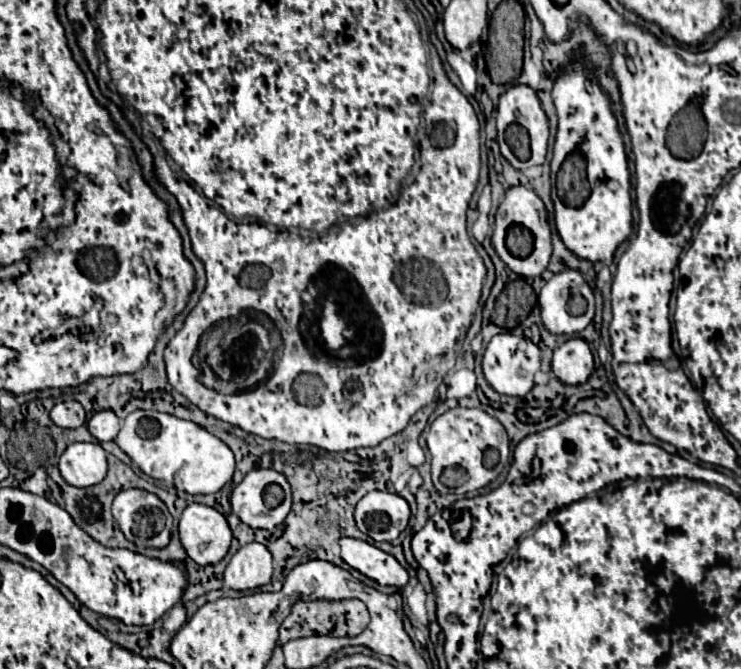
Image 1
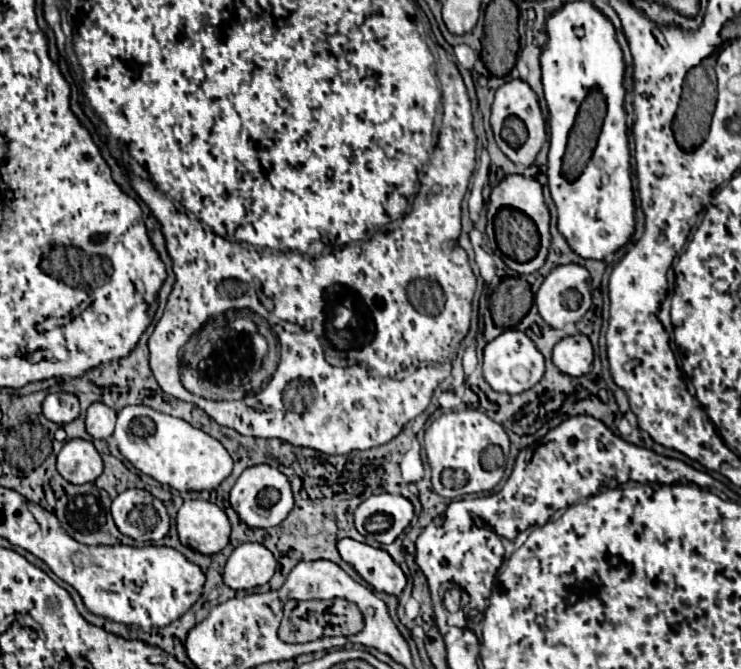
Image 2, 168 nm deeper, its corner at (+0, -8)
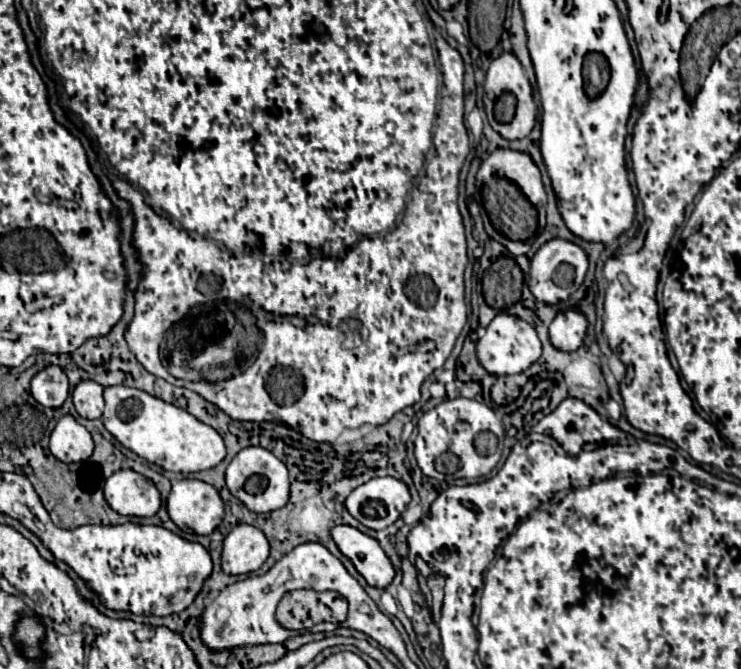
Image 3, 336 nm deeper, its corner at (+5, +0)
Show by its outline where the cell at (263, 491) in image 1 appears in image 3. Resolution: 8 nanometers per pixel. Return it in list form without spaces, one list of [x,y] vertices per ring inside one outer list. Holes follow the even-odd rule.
[[[260,446],[244,448],[234,456],[230,466],[226,468],[226,486],[232,492],[232,496],[236,496],[248,510],[256,514],[272,512],[286,506],[288,490],[290,490],[286,466],[272,452]]]

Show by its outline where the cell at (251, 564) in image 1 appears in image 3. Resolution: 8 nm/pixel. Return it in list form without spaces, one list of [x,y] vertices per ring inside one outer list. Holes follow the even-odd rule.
[[[248,524],[236,526],[224,538],[222,550],[222,570],[224,574],[250,574],[258,570],[270,554],[270,546],[266,536]]]

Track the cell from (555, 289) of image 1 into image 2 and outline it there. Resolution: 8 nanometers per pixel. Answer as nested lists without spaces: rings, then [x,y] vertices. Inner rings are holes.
[[[561,264],[555,266],[543,280],[539,292],[535,294],[535,304],[541,318],[553,326],[563,328],[569,322],[577,322],[591,308],[591,290],[589,290],[589,272],[579,264]],[[567,290],[577,290],[581,302],[573,304],[573,298],[563,298]]]

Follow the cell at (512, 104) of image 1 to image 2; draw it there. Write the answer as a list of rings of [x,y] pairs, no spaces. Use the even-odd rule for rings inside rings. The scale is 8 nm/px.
[[[509,80],[509,82],[505,82],[503,86],[497,88],[495,100],[493,100],[493,106],[491,106],[491,128],[493,128],[493,132],[495,132],[495,138],[499,140],[499,148],[501,148],[515,164],[519,164],[519,166],[529,166],[529,164],[535,162],[535,158],[537,158],[537,154],[539,154],[539,150],[541,150],[541,146],[543,146],[547,134],[545,134],[545,120],[543,120],[543,114],[541,114],[537,96],[535,96],[535,92],[529,88],[527,82],[523,82],[523,80]],[[511,114],[519,116],[519,118],[525,122],[527,132],[529,132],[527,142],[525,142],[521,148],[517,148],[517,150],[513,150],[511,146],[505,146],[505,142],[503,142],[501,136],[499,136],[501,126],[503,126],[503,120],[505,120],[507,116],[511,116]]]

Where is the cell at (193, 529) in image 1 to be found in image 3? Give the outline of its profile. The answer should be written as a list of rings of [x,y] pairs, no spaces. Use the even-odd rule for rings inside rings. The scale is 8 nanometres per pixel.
[[[178,480],[166,500],[172,522],[200,536],[210,536],[224,518],[224,502],[218,490],[200,480]]]

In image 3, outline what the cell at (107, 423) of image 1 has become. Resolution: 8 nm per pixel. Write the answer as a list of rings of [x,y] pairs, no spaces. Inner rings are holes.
[[[92,380],[80,382],[74,388],[74,406],[82,418],[100,418],[104,412],[104,388]]]

